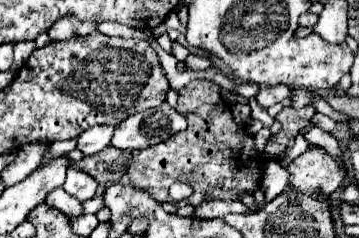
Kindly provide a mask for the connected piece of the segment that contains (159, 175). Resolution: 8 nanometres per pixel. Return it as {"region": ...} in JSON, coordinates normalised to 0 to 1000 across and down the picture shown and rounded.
{"region":[[[579,332],[529,340],[496,408],[490,466],[524,508],[524,542],[479,567],[468,592],[373,634],[368,693],[357,702],[362,777],[412,803],[440,853],[474,845],[468,786],[513,761],[540,794],[540,819],[501,861],[552,870],[563,845],[674,845],[674,819],[708,819],[730,786],[735,643],[708,626],[708,567],[685,525],[657,517],[641,441],[613,408],[613,366]]]}

